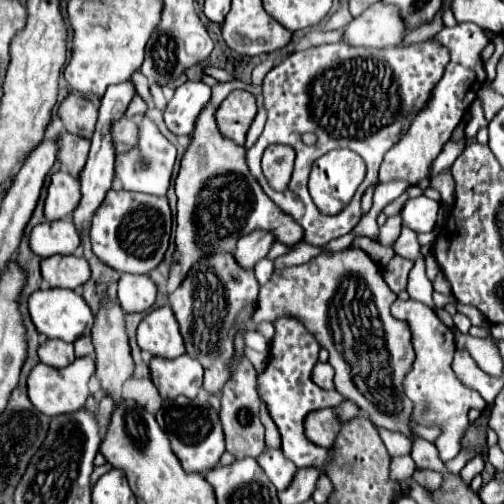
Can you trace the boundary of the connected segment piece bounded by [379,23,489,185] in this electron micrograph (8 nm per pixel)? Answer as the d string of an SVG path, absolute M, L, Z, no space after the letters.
M457 23L455 27L443 27L433 37L433 41L437 41L439 45L449 49L451 61L447 63L445 75L441 77L441 81L433 87L433 93L431 93L427 105L413 117L405 135L385 153L381 169L379 169L379 179L383 183L399 177L399 179L407 179L411 185L415 185L419 179L427 177L431 161L441 153L441 149L449 141L453 129L463 119L463 115L471 107L471 103L477 99L477 91L487 81L483 61L481 61L481 51L489 43L489 39L479 25Z

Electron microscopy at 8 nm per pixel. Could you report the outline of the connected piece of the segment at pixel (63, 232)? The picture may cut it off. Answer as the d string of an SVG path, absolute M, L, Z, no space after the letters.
M69 219L43 221L33 227L29 247L39 257L71 255L79 247L79 233Z

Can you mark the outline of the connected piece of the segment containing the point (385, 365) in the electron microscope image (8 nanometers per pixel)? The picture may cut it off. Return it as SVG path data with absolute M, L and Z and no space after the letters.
M347 247L343 251L323 251L313 257L309 263L285 269L281 275L273 273L271 281L265 283L259 291L259 305L253 315L253 321L273 321L277 313L293 313L299 321L305 323L309 333L315 335L321 347L329 351L329 365L335 369L335 389L345 395L349 401L357 403L369 419L385 429L401 431L411 437L409 431L409 399L401 389L401 381L409 371L409 365L415 359L411 331L405 321L395 319L389 313L391 303L397 295L389 289L389 285L381 277L381 269L371 257L359 247Z

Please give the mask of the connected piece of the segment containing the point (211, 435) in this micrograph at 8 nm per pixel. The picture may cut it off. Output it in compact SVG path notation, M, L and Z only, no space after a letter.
M179 395L177 399L165 399L161 409L157 411L157 423L167 433L171 441L171 449L181 461L185 471L207 471L213 469L223 451L225 451L225 439L223 439L223 427L219 421L219 413L211 405L199 405L189 397Z

